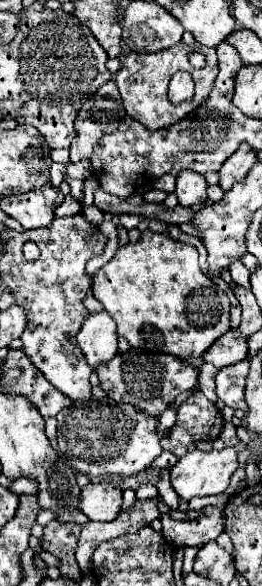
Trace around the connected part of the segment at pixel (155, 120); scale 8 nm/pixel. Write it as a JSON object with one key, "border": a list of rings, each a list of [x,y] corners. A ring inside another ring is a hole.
{"border":[[[180,41],[178,45],[166,49],[166,51],[156,51],[156,53],[128,53],[122,59],[122,67],[114,77],[114,83],[122,95],[122,103],[126,113],[140,121],[146,129],[162,129],[162,127],[170,127],[178,121],[182,121],[186,115],[192,115],[204,101],[206,95],[210,95],[210,87],[214,85],[214,79],[218,75],[218,57],[216,57],[216,49],[214,47],[202,47],[200,43],[192,43],[186,45],[184,41]],[[190,51],[202,51],[206,55],[206,67],[204,69],[192,69],[188,63],[188,53]],[[178,71],[188,71],[196,83],[196,93],[194,99],[188,103],[180,103],[180,105],[172,105],[168,101],[168,83],[172,79],[174,73]]]}

